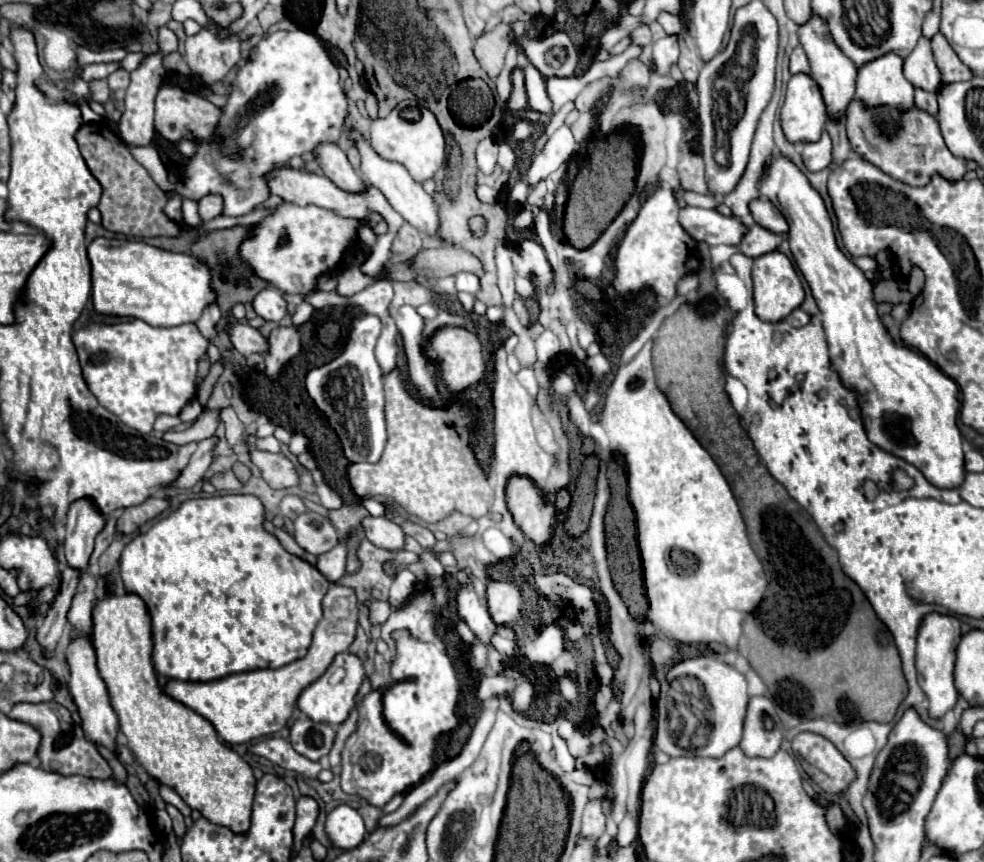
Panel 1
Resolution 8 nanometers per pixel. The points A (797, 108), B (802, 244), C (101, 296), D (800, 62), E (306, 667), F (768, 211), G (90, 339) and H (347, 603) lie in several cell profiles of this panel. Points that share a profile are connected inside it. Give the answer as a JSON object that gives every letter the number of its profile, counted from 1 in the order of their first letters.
{"A":1,"B":2,"C":3,"D":4,"E":5,"F":6,"G":7,"H":5}

